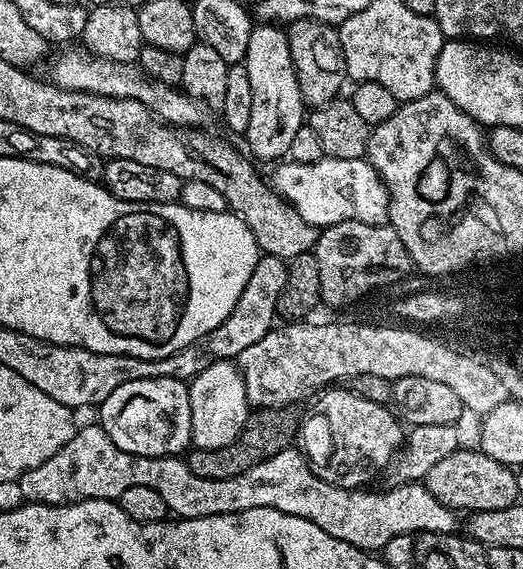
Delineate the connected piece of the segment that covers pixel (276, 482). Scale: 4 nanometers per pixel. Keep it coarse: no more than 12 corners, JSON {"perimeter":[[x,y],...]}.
{"perimeter":[[80,426],[17,480],[26,502],[157,489],[180,519],[272,507],[368,553],[449,535],[422,482],[338,487],[294,446],[213,481]]}

